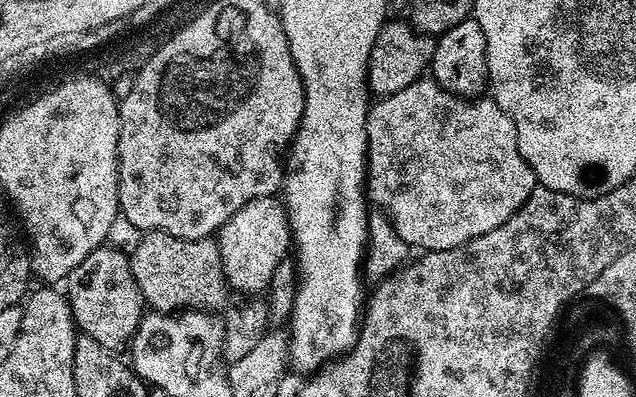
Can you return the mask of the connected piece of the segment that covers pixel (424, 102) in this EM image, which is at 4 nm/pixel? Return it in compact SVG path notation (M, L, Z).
M423 76L416 79L408 88L400 88L400 92L379 97L378 102L369 107L366 112L366 193L369 201L374 202L379 211L390 219L390 223L400 232L400 240L404 240L407 247L419 246L419 251L443 250L444 248L456 248L476 236L484 236L492 232L492 228L500 228L512 217L516 211L528 200L528 196L534 191L536 179L532 168L520 156L520 148L516 140L516 124L512 124L512 116L500 108L493 98L479 96L476 98L463 98L459 95L443 90L441 84L435 82L433 77Z

